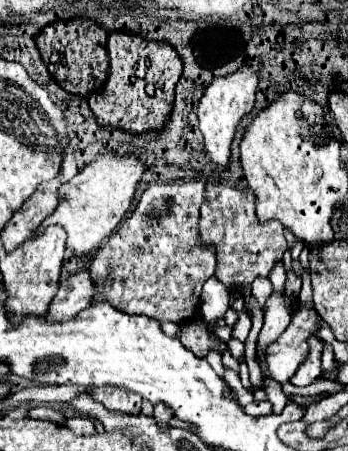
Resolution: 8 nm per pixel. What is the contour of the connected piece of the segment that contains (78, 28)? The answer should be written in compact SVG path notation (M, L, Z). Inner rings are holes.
M71 19L71 21L53 23L45 27L39 35L35 35L35 43L43 63L47 65L51 77L59 83L61 89L83 99L89 97L91 93L101 91L107 79L107 31L99 27L95 21ZM53 53L59 55L55 63L51 63Z

